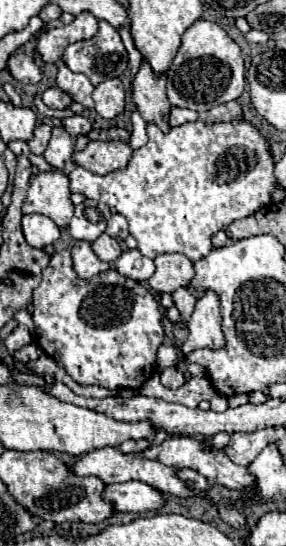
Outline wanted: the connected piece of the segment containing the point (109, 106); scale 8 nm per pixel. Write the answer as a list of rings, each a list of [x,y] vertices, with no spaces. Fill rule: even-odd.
[[[118,77],[106,79],[104,83],[100,83],[94,89],[92,99],[96,103],[96,113],[100,117],[114,119],[118,113],[124,111],[124,87],[122,87],[122,81]]]

